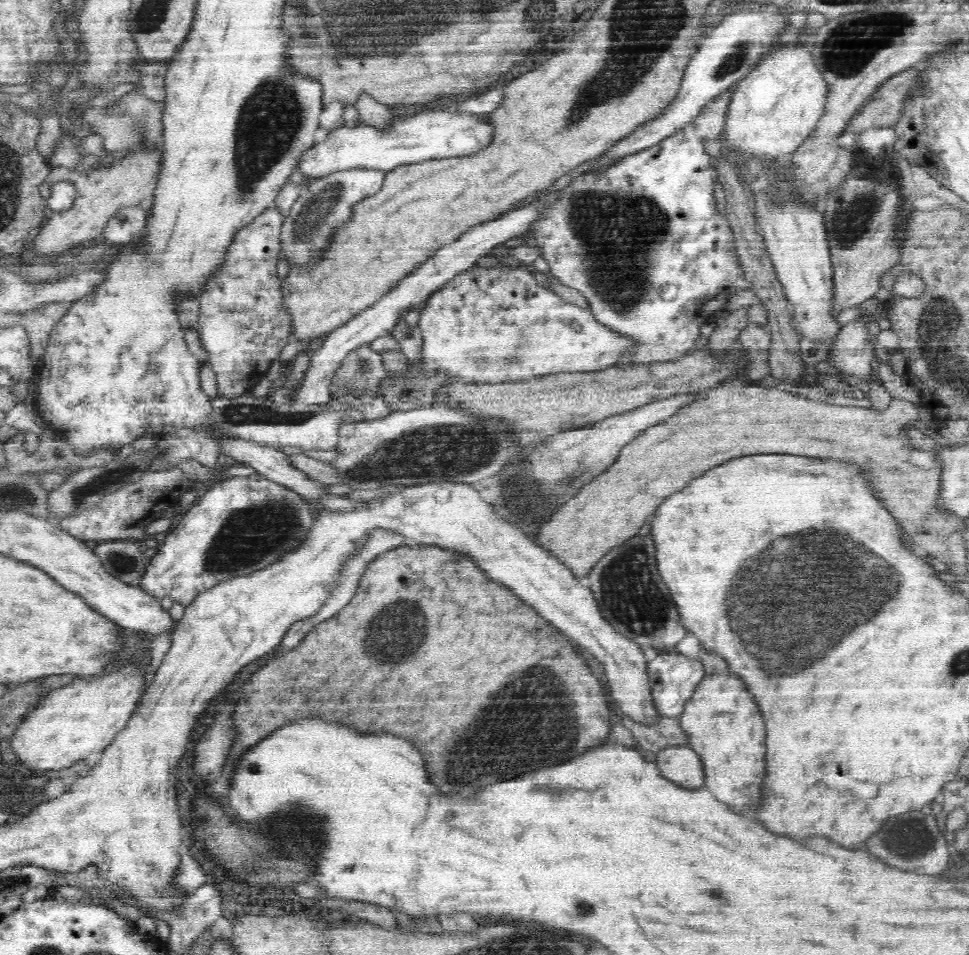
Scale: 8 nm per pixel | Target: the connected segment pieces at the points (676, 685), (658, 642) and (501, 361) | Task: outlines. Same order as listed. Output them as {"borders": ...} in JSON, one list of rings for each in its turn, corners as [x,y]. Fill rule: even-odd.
{"borders":[[[[676,653],[657,655],[646,664],[653,701],[664,717],[678,718],[696,685],[705,677],[702,665]]],[[[632,536],[630,540],[626,540],[618,548],[612,548],[612,552],[608,556],[604,556],[598,566],[594,566],[594,570],[588,576],[588,582],[590,582],[592,596],[594,596],[594,600],[600,608],[600,614],[604,621],[608,622],[616,633],[624,637],[624,640],[638,645],[640,650],[643,651],[646,648],[660,650],[660,648],[666,648],[666,646],[674,646],[687,635],[684,629],[680,628],[680,617],[676,606],[670,598],[668,588],[664,586],[664,582],[658,574],[656,542],[652,540],[652,536]]],[[[474,266],[456,274],[429,297],[427,307],[420,313],[418,328],[424,338],[423,364],[434,374],[441,370],[452,379],[472,384],[526,380],[560,372],[604,370],[612,367],[616,354],[626,344],[600,325],[591,310],[573,306],[544,289],[525,267],[487,270]]]]}

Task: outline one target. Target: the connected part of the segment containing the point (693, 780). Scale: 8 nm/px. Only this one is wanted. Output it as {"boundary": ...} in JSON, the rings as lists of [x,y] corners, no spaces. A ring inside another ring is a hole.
{"boundary":[[[672,746],[657,754],[659,772],[682,789],[698,789],[704,785],[703,769],[690,747]]]}

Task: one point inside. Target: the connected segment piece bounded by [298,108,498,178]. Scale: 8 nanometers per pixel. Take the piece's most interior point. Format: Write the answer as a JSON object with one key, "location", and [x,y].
{"location":[444,133]}

